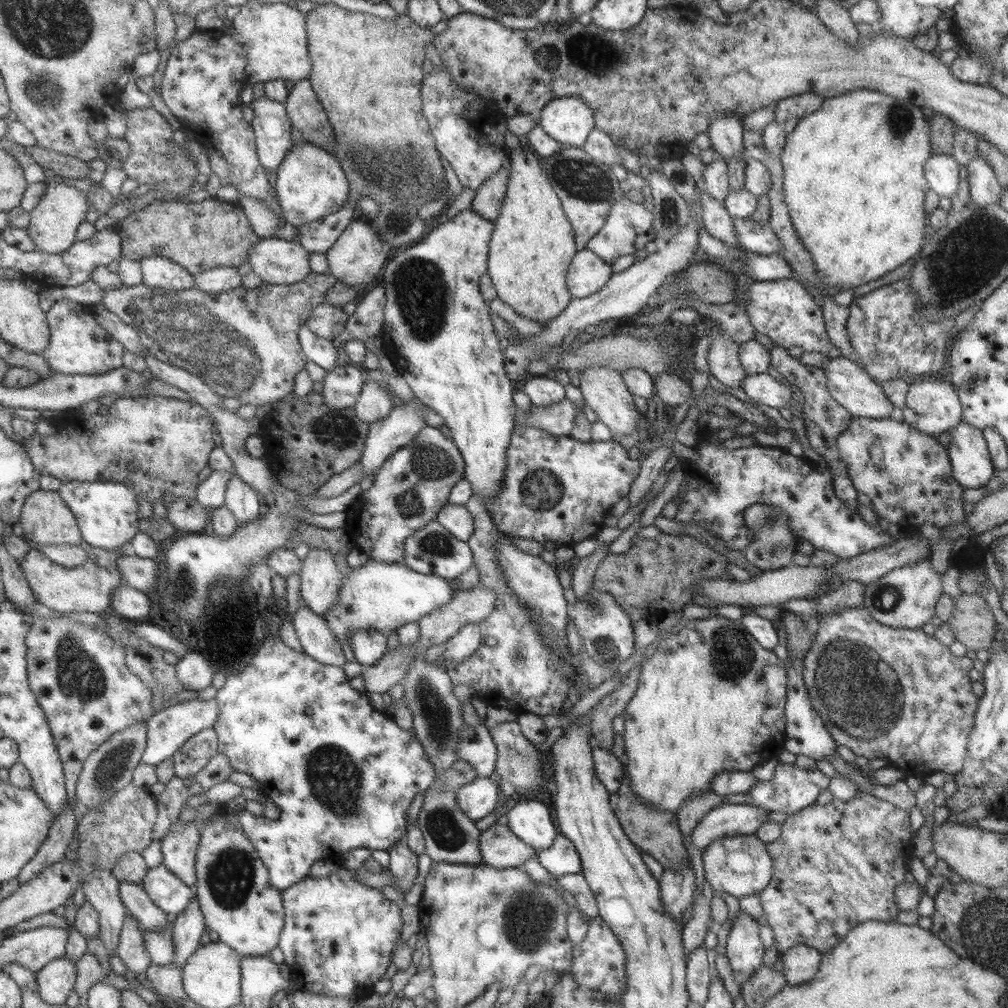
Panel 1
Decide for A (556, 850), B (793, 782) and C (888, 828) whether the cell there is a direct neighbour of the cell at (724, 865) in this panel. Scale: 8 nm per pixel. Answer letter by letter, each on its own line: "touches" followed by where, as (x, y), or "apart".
A: apart
B: apart
C: touches (771, 869)

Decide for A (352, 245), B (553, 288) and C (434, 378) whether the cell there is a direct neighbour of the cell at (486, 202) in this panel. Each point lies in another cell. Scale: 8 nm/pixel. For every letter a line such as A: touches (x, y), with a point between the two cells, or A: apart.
A: apart
B: touches (503, 196)
C: touches (480, 215)

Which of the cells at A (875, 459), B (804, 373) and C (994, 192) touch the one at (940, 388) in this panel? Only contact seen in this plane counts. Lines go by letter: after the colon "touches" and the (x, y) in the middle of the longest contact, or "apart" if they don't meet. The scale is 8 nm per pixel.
A: touches (913, 427)
B: apart
C: apart

